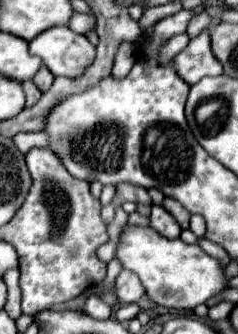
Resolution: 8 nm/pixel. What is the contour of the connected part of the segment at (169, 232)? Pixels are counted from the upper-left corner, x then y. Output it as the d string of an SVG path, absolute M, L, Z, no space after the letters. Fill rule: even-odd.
M153 206L151 208L151 228L157 230L165 238L179 238L181 228L175 222L175 218L163 208L163 206Z

